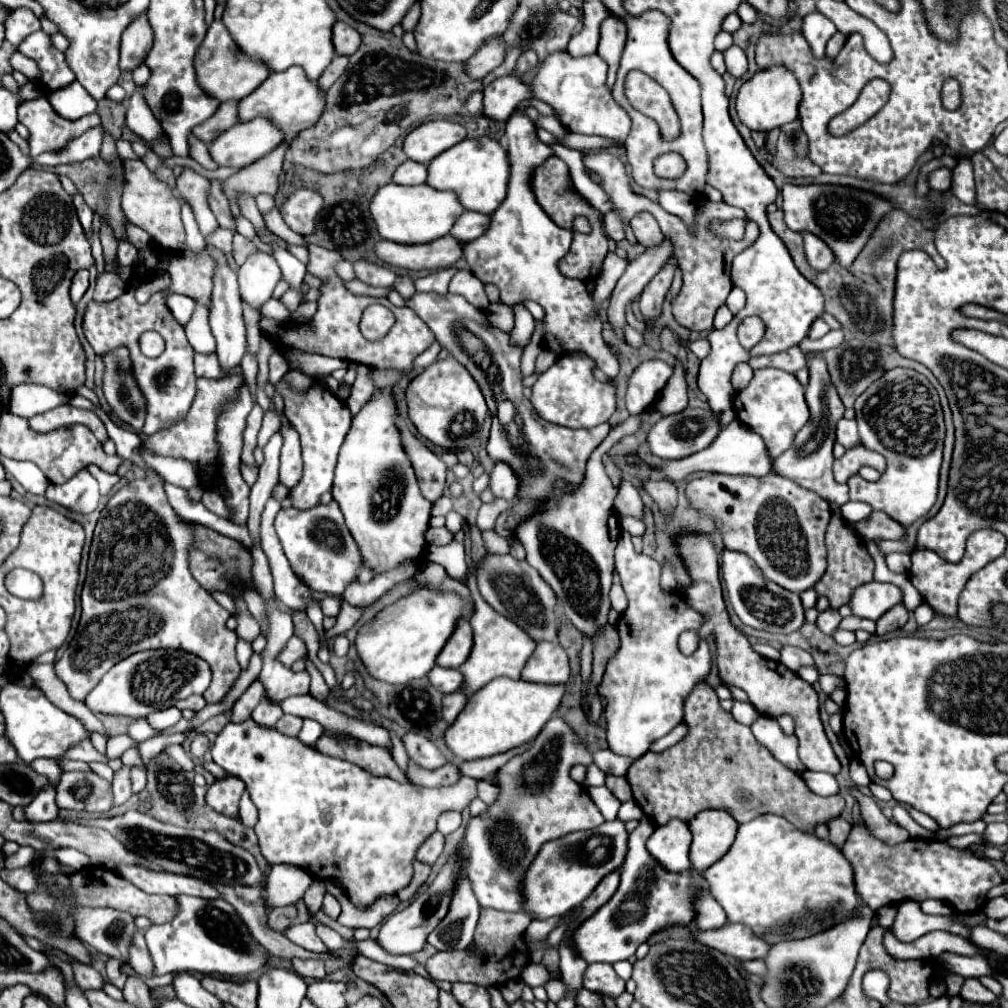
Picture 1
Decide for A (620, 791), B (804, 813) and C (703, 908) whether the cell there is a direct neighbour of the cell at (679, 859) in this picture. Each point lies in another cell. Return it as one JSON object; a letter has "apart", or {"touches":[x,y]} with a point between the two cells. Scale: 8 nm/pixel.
{"A":"apart","B":{"touches":[670,820]},"C":"apart"}

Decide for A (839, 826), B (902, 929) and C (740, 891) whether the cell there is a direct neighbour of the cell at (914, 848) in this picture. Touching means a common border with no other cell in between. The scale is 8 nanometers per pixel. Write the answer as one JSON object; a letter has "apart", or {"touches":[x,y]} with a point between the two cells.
{"A":{"touches":[847,837]},"B":{"touches":[908,899]},"C":{"touches":[852,871]}}

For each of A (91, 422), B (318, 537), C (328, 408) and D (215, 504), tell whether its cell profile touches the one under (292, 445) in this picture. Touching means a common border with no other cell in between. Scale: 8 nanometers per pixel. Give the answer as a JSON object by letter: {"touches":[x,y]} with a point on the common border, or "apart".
{"A":"apart","B":"apart","C":{"touches":[300,449]},"D":"apart"}

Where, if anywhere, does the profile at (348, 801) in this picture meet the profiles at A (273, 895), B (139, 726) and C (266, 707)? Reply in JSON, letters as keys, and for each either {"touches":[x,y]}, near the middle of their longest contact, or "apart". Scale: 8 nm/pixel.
{"A":{"touches":[294,865]},"B":"apart","C":{"touches":[260,724]}}

